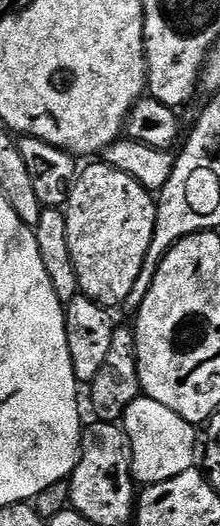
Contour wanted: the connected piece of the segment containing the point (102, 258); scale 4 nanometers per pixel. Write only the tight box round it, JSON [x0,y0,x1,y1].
[63,163,156,309]

